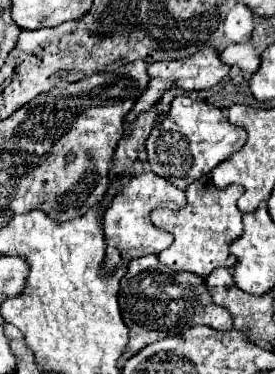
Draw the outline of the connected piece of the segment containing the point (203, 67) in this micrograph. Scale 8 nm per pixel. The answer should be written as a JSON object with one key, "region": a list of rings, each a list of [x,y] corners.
{"region":[[[204,47],[202,51],[198,51],[198,55],[192,55],[190,59],[182,59],[182,61],[166,61],[166,63],[152,63],[148,65],[148,75],[150,75],[150,83],[146,87],[146,91],[136,99],[132,111],[126,115],[124,119],[124,129],[126,129],[126,135],[130,135],[132,131],[132,125],[134,121],[138,119],[140,113],[148,111],[152,105],[156,105],[160,101],[160,97],[170,89],[170,87],[178,87],[182,91],[202,91],[202,89],[210,89],[214,85],[218,85],[230,71],[230,65],[224,65],[220,61],[220,53],[210,49],[210,47]]]}

